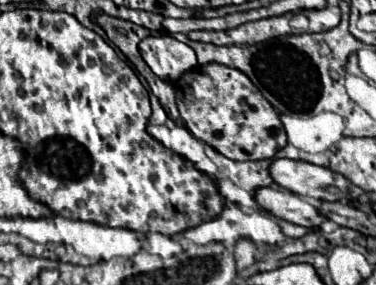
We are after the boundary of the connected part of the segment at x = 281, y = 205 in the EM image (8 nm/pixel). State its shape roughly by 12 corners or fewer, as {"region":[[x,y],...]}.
{"region":[[276,184],[258,190],[256,202],[276,218],[320,228],[314,204]]}

